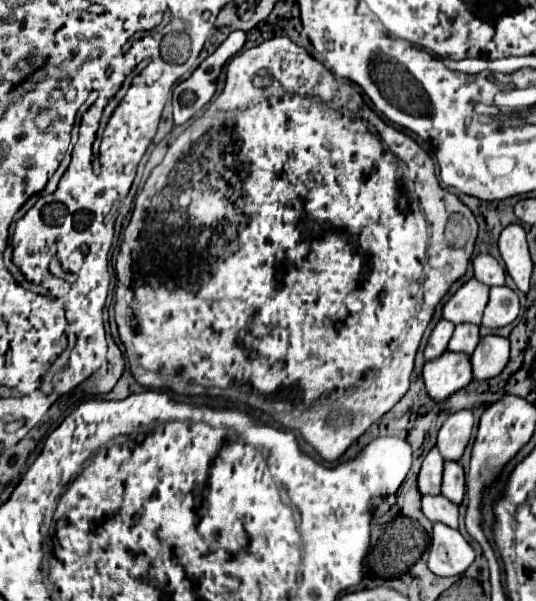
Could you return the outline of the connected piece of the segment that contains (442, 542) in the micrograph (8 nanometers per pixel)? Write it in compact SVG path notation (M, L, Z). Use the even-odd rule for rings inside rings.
M436 523L428 547L428 567L438 577L460 577L476 559L472 545L460 531Z

